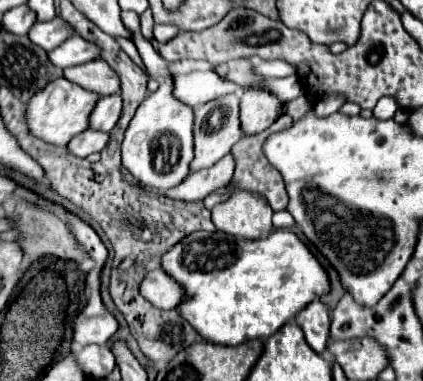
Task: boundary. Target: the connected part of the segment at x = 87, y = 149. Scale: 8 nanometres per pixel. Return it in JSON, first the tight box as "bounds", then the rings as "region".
{"bounds":[66,130,108,158],"region":[[[84,130],[78,136],[74,136],[66,148],[68,152],[72,152],[78,158],[86,158],[92,152],[100,152],[106,146],[108,134],[106,132],[98,132],[98,130]]]}

